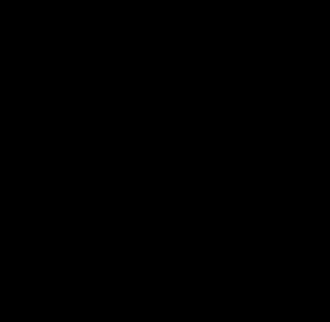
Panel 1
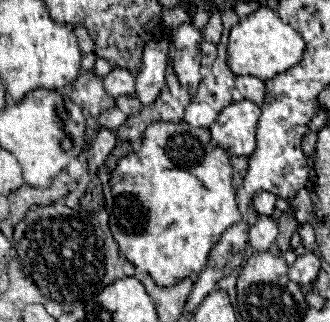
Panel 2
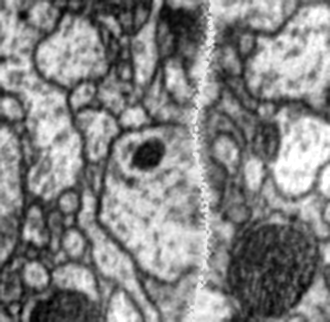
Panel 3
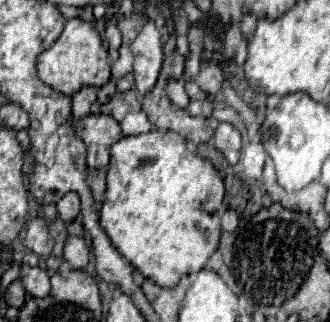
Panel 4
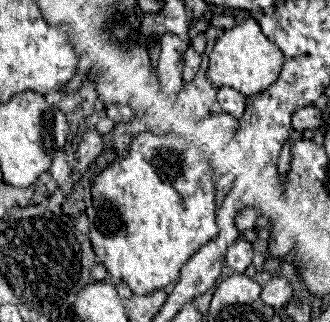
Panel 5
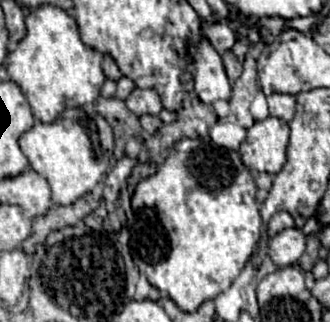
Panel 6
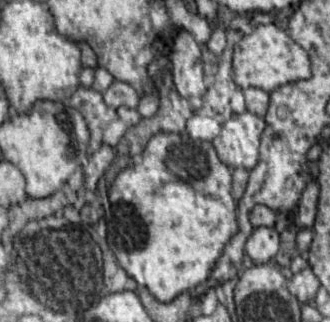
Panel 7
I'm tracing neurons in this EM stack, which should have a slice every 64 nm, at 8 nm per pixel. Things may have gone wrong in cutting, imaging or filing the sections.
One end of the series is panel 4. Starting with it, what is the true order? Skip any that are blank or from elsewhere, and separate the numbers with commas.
4, 3, 5, 2, 7, 6

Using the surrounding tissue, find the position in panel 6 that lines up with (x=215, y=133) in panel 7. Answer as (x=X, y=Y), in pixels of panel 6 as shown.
(x=237, y=138)

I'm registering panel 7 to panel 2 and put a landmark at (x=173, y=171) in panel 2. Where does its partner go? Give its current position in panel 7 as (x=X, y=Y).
(x=172, y=182)

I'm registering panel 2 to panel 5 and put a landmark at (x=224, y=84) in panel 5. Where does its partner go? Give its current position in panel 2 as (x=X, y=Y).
(x=241, y=72)

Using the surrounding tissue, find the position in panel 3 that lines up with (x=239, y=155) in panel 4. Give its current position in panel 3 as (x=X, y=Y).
(x=238, y=162)

